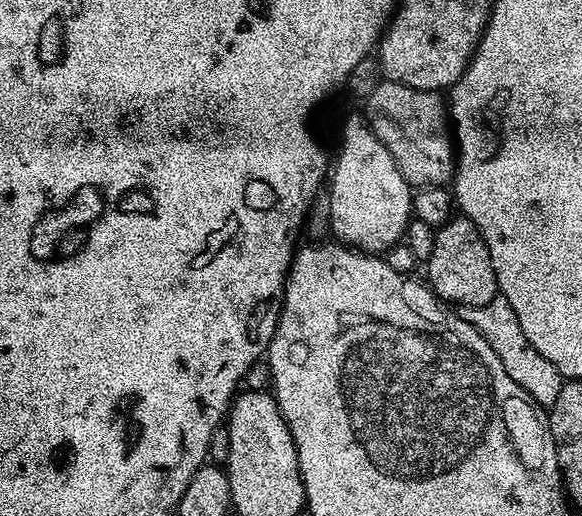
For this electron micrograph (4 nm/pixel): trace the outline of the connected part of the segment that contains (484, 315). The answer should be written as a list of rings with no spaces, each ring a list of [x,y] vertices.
[[[499,295],[483,305],[459,305],[456,312],[460,319],[464,319],[464,323],[476,327],[476,331],[484,335],[484,343],[488,343],[488,347],[496,351],[496,359],[500,359],[504,371],[512,375],[517,385],[524,387],[524,391],[535,405],[549,407],[556,403],[556,395],[560,395],[564,384],[562,373],[556,371],[556,367],[552,367],[552,363],[548,363],[548,359],[544,359],[544,355],[540,355],[540,351],[536,351],[532,343],[528,343],[520,327],[520,319],[516,319],[516,311],[512,311],[508,299]]]

